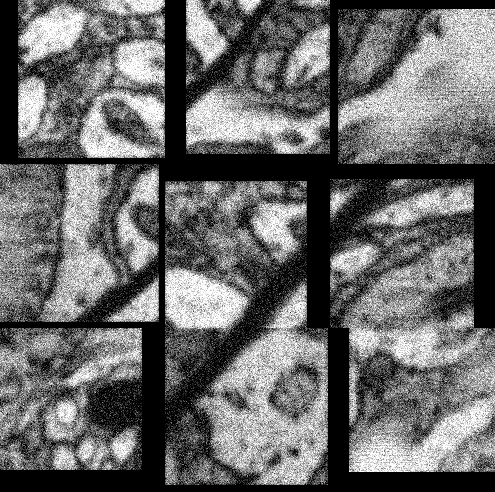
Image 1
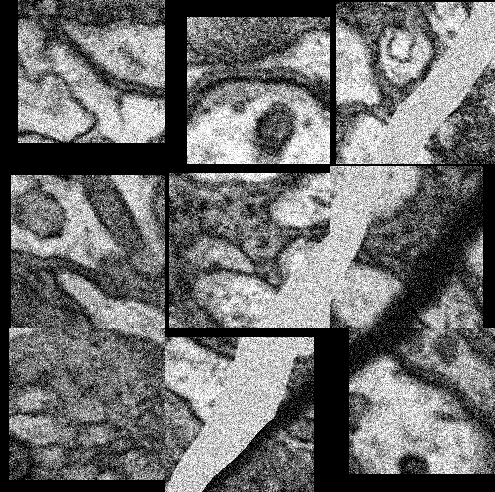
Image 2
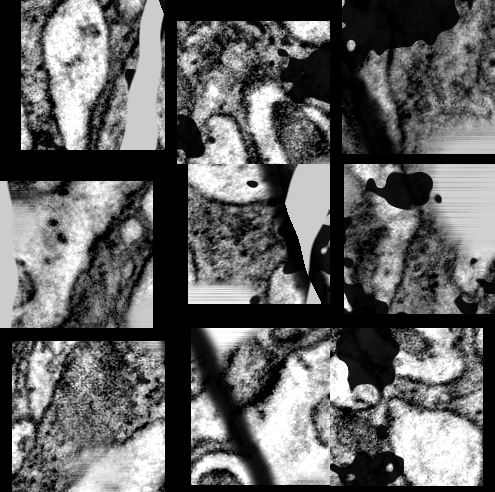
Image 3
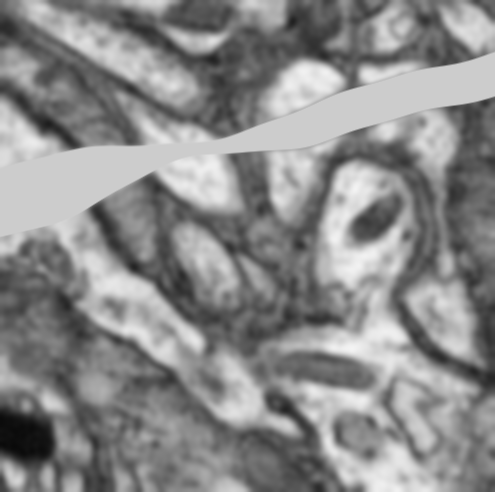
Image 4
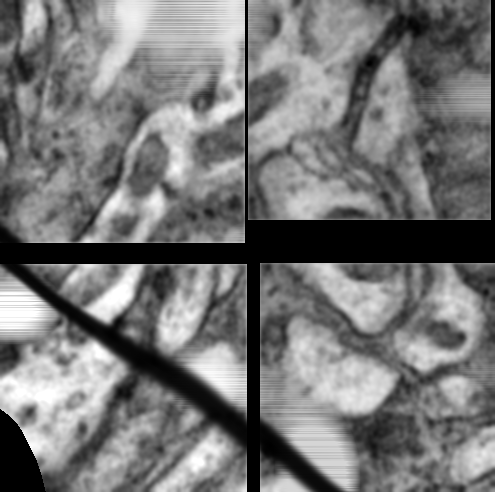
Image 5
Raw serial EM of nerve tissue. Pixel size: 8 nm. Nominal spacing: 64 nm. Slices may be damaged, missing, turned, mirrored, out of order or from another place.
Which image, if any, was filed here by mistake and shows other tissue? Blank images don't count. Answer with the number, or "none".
none

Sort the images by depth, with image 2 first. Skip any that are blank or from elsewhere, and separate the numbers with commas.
2, 4, 5, 1, 3

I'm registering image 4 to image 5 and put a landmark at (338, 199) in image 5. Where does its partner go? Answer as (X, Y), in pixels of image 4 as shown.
(365, 257)

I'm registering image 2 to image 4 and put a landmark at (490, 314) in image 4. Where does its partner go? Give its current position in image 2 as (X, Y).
(125, 12)

